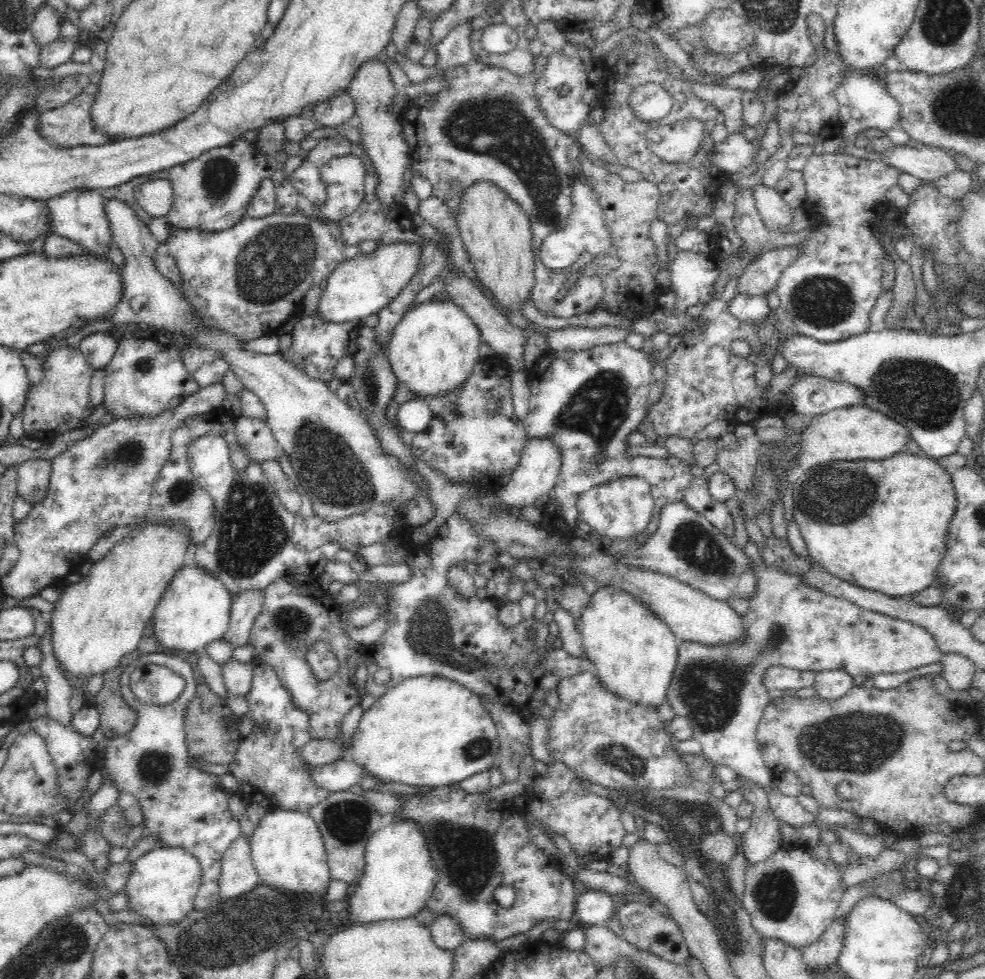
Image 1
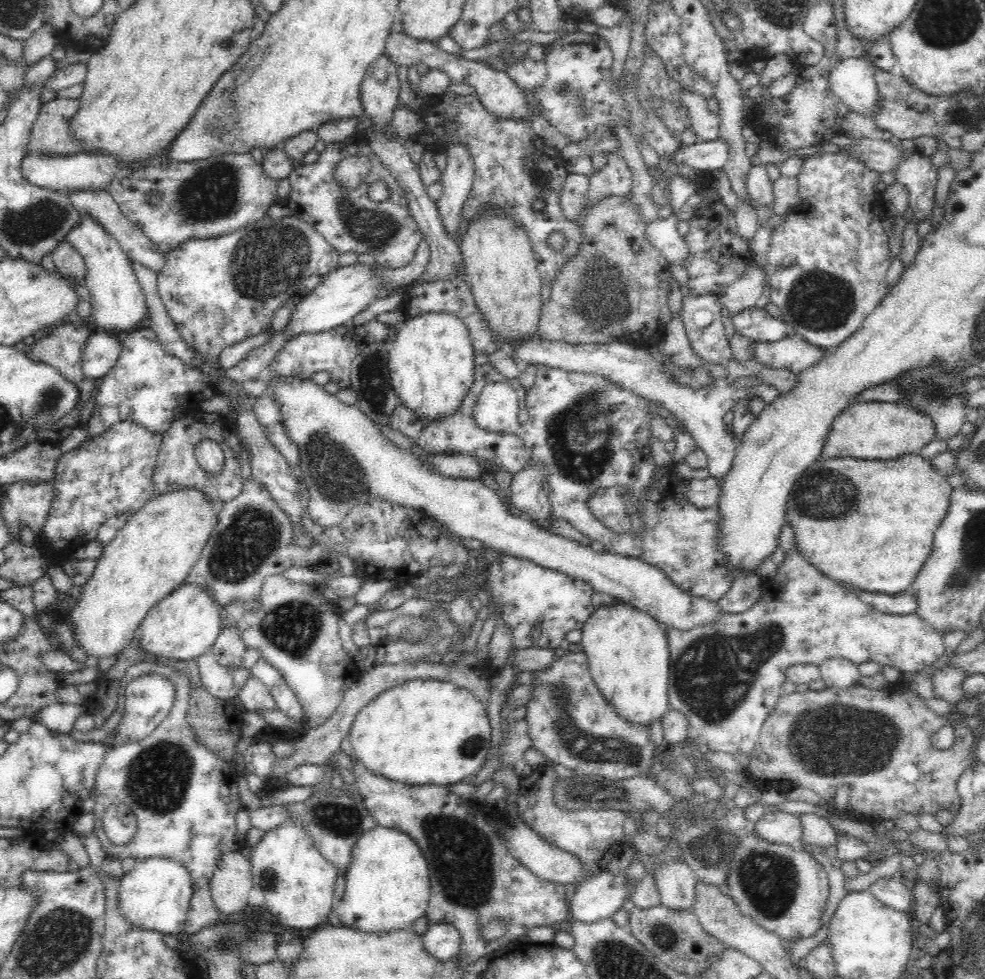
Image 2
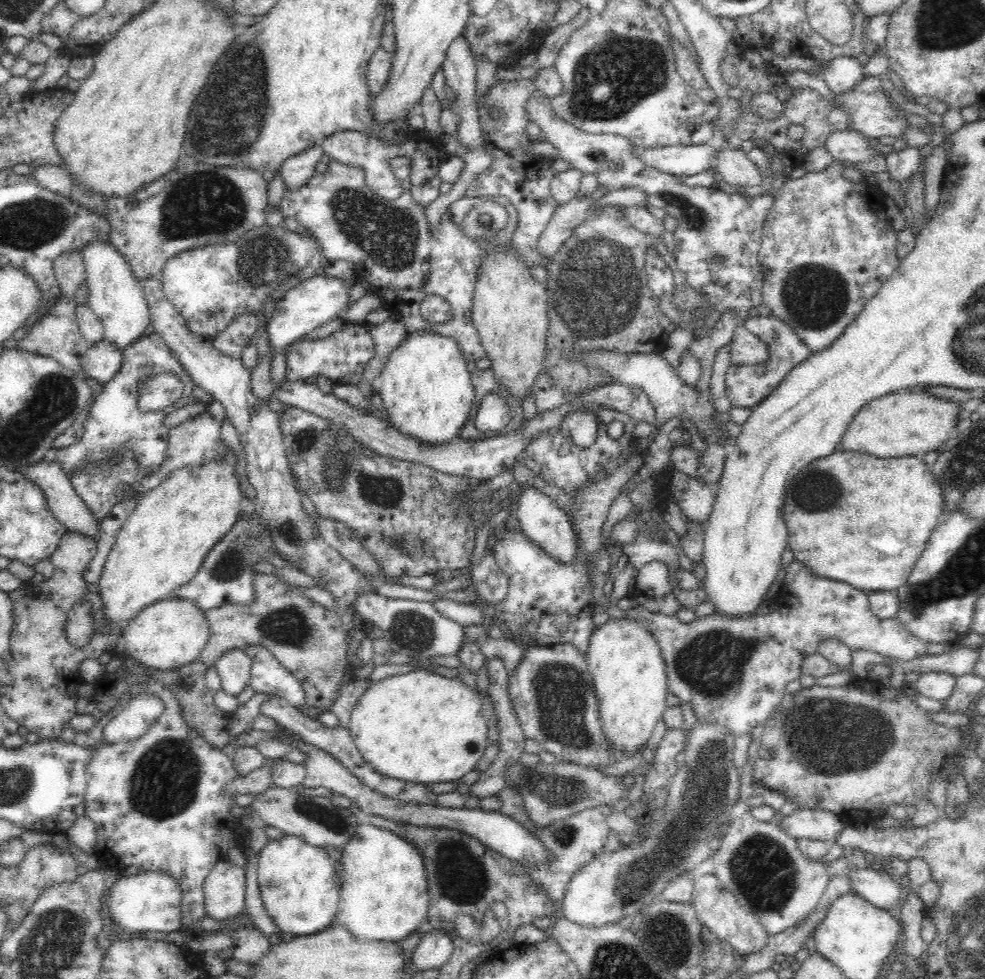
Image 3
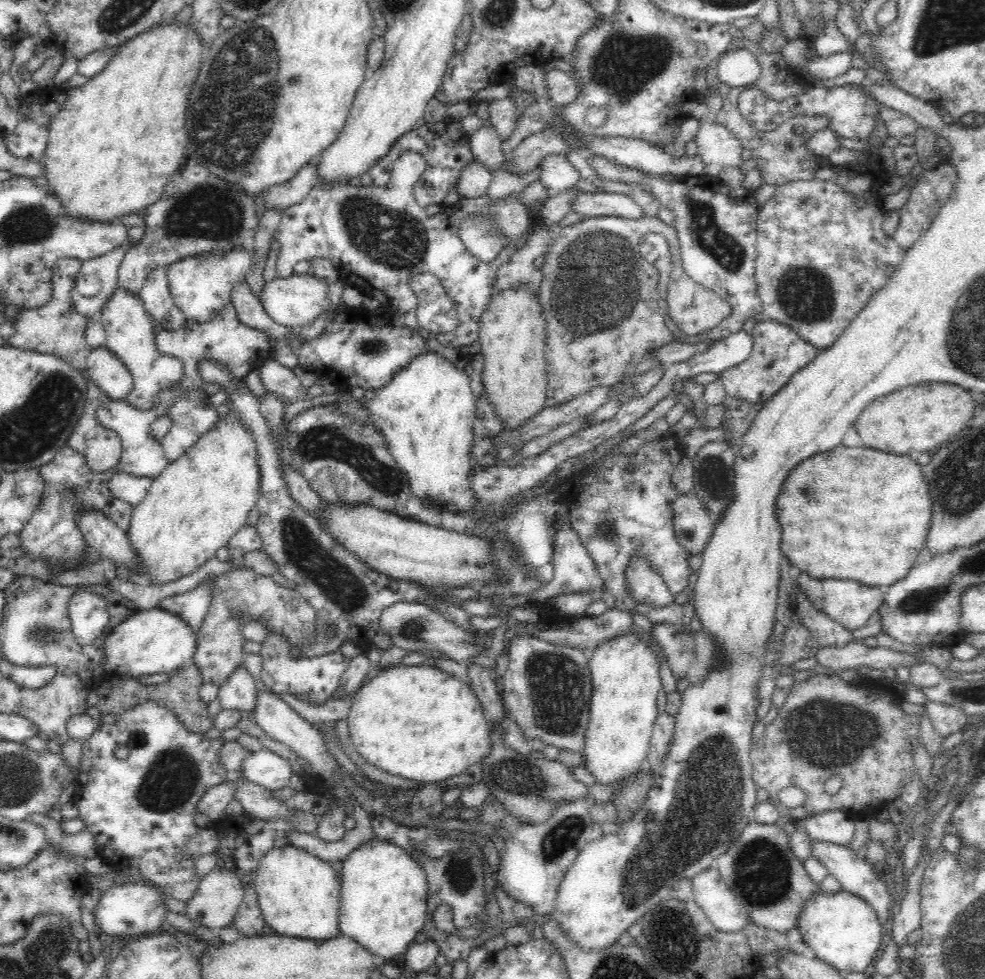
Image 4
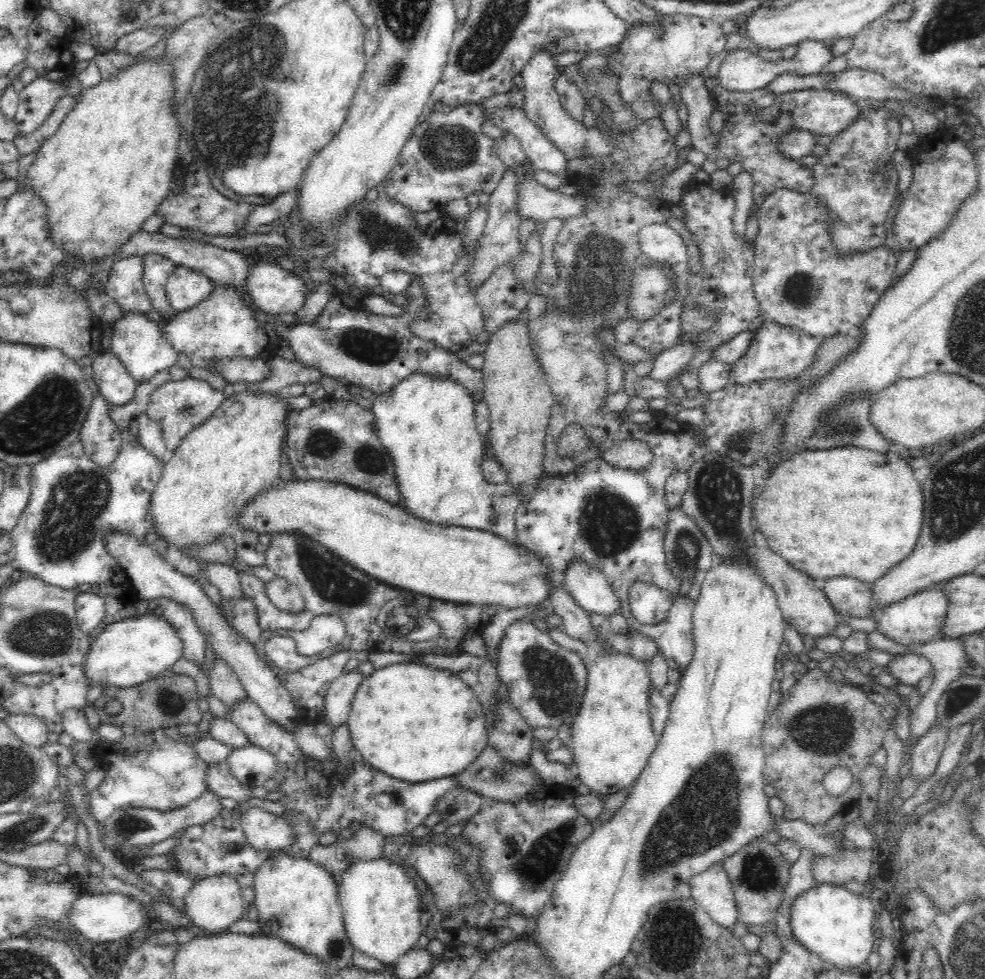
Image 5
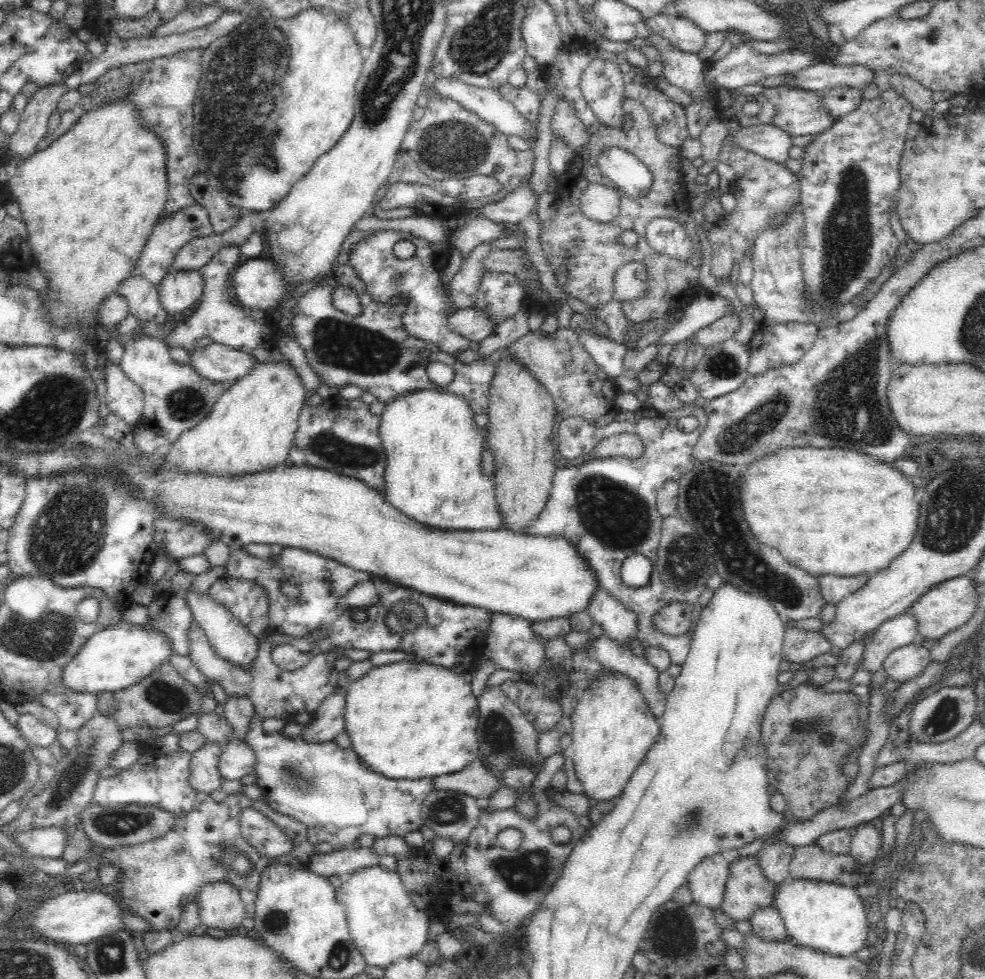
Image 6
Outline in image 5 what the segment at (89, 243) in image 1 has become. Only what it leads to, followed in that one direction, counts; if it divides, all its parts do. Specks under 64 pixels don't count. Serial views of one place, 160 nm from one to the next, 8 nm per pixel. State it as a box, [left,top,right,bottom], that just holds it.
[110,309,224,452]

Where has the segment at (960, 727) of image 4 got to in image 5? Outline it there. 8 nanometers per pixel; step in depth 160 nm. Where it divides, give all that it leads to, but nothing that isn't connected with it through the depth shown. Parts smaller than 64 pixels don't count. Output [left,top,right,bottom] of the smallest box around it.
[910,721,951,782]

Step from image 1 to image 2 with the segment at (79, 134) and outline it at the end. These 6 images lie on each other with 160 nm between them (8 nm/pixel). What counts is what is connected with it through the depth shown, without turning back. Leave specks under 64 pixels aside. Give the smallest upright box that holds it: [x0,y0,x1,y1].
[27,97,82,156]

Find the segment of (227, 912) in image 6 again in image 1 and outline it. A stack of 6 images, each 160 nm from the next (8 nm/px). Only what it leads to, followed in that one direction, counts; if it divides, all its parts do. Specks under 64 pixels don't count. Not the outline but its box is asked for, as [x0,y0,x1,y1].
[219,834,259,900]

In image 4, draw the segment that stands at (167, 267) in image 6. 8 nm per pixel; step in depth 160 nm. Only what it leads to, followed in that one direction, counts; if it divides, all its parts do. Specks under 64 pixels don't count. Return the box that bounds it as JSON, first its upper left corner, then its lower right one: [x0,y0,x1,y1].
[138,266,188,331]

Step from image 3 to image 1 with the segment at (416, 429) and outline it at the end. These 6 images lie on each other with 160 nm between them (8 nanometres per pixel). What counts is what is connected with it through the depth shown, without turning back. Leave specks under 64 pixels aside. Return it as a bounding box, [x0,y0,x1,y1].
[389,298,481,396]

